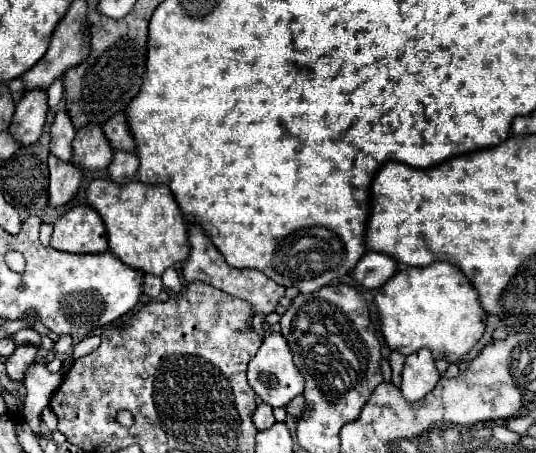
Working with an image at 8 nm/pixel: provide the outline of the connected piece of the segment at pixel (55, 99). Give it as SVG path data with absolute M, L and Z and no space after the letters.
M58 78L56 84L52 84L52 88L48 88L48 104L50 104L50 108L54 108L62 98L64 98L64 86L62 86L62 78Z

